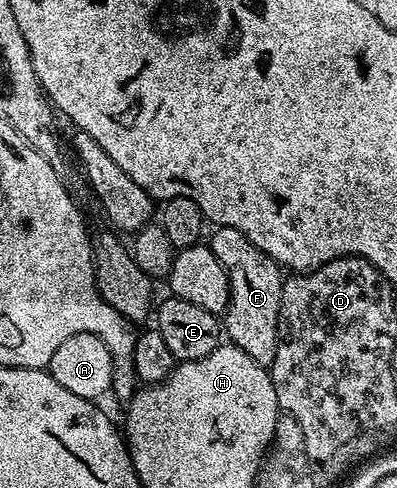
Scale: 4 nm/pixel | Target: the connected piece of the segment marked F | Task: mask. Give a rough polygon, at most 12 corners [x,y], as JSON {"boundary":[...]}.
{"boundary":[[215,226],[224,335],[252,361],[276,357],[283,268],[240,229]]}

